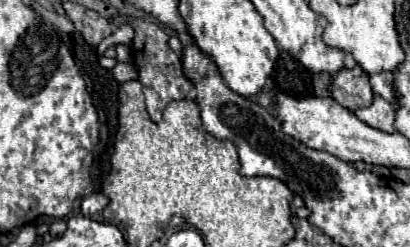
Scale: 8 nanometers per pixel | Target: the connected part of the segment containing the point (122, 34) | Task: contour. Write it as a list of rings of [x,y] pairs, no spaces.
[[[122,25],[122,27],[120,27],[120,29],[116,29],[112,35],[108,35],[106,39],[102,39],[102,41],[100,41],[100,45],[98,45],[98,53],[102,55],[108,47],[114,47],[114,45],[118,45],[118,43],[124,43],[124,45],[132,43],[132,35],[134,35],[132,27]]]

